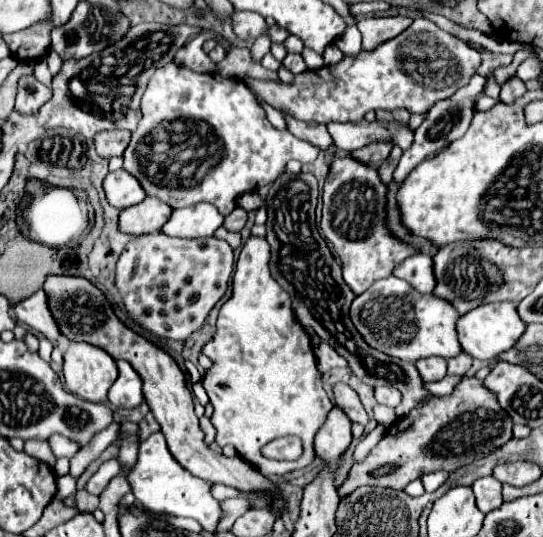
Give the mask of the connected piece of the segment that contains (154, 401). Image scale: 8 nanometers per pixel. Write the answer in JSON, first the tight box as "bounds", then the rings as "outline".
{"bounds":[43,275,287,517],"outline":[[[49,275],[43,283],[43,291],[47,293],[47,303],[51,307],[51,315],[61,331],[63,337],[69,341],[85,341],[95,347],[105,349],[113,359],[125,359],[131,363],[131,367],[141,375],[143,379],[143,395],[145,401],[155,415],[157,423],[161,425],[161,431],[167,439],[171,455],[183,463],[191,475],[207,479],[211,483],[221,483],[239,489],[241,493],[267,493],[271,497],[271,513],[273,517],[281,517],[287,511],[287,497],[279,491],[277,485],[273,485],[267,477],[263,477],[255,467],[251,467],[241,457],[225,457],[223,453],[213,451],[211,447],[205,447],[203,443],[203,431],[199,429],[199,419],[193,413],[193,395],[189,393],[185,385],[185,375],[175,363],[175,359],[151,343],[149,339],[141,337],[133,329],[129,329],[113,311],[111,303],[105,299],[103,291],[97,289],[91,281],[85,277],[73,277],[73,275]]]}

